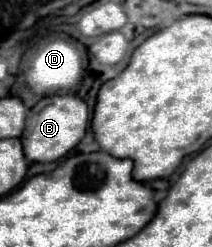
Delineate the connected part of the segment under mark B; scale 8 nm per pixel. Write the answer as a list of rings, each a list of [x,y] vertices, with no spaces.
[[[73,94],[43,98],[31,110],[33,112],[29,116],[27,128],[21,136],[23,152],[29,162],[55,162],[63,158],[67,152],[71,152],[79,144],[79,140],[85,136],[89,110],[87,110],[87,104]]]

